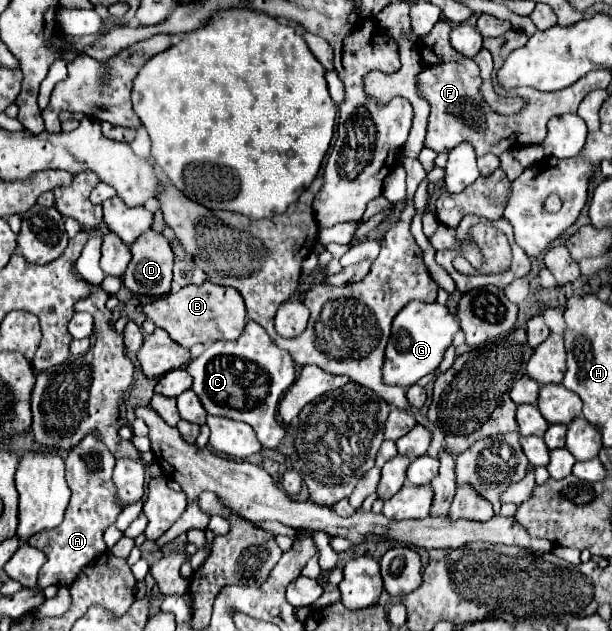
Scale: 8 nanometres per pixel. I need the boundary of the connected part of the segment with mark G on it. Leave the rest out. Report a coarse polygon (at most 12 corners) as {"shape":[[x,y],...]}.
{"shape":[[410,302],[392,322],[384,382],[434,372],[460,330],[446,306]]}

